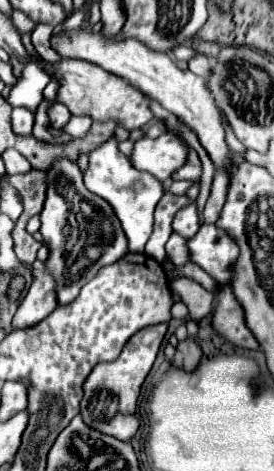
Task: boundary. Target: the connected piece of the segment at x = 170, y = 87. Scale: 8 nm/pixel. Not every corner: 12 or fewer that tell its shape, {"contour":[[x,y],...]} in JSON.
{"contour":[[61,31],[51,47],[127,79],[197,133],[229,147],[207,83],[135,39]]}

